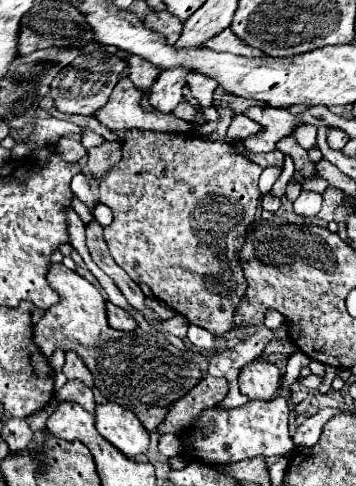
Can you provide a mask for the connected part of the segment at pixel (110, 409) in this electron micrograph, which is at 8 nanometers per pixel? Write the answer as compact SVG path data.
M100 403L94 411L98 433L118 447L126 457L136 457L148 451L150 437L138 417L118 403Z

